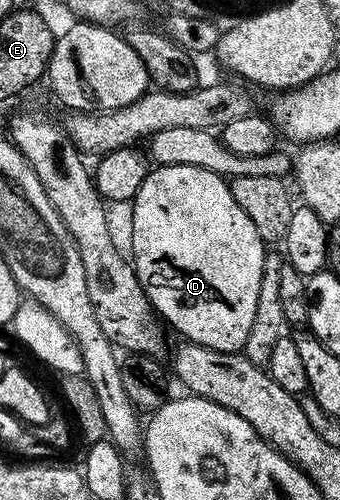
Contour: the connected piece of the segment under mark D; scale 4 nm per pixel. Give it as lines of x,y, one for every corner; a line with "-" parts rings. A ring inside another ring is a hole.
158,165
147,170
146,180
140,185
130,209
131,252
129,251
129,254
132,256
136,277
144,293
150,298
151,307
167,324
170,322
182,334
183,340
217,351
241,352
248,341
248,329
252,329
252,321
256,317
256,297
260,297
260,277
264,273
268,247
262,242
256,225
252,225
252,217
248,217
248,213
244,213
244,209
236,205
236,197
232,197
229,182
223,176
212,173
208,169
200,169
196,165
168,165
167,167

